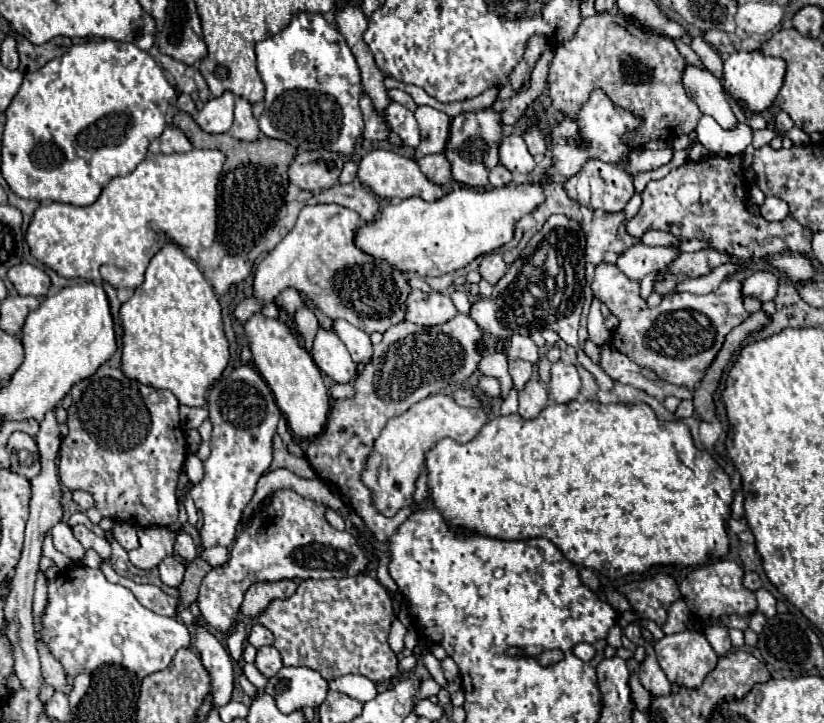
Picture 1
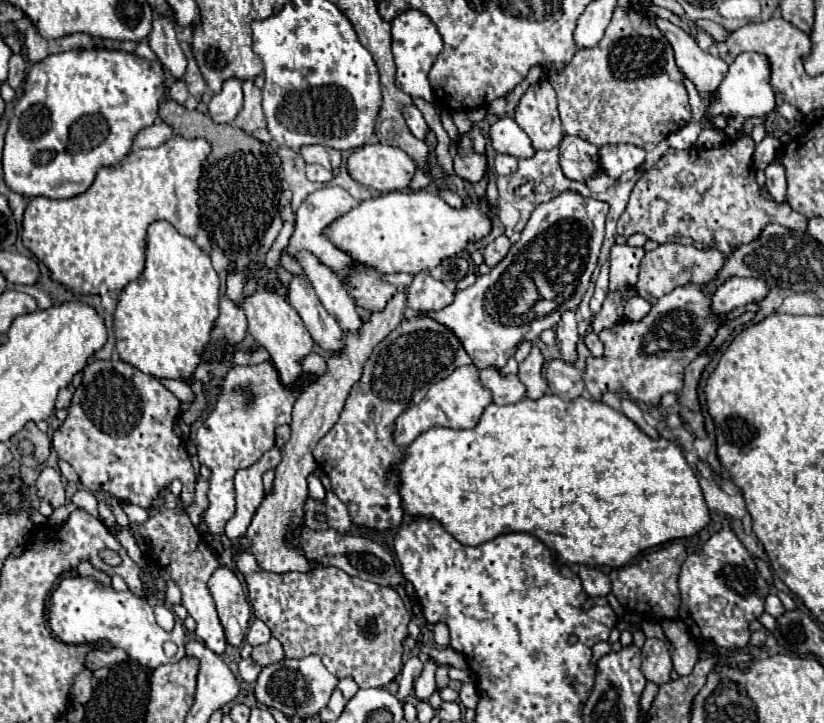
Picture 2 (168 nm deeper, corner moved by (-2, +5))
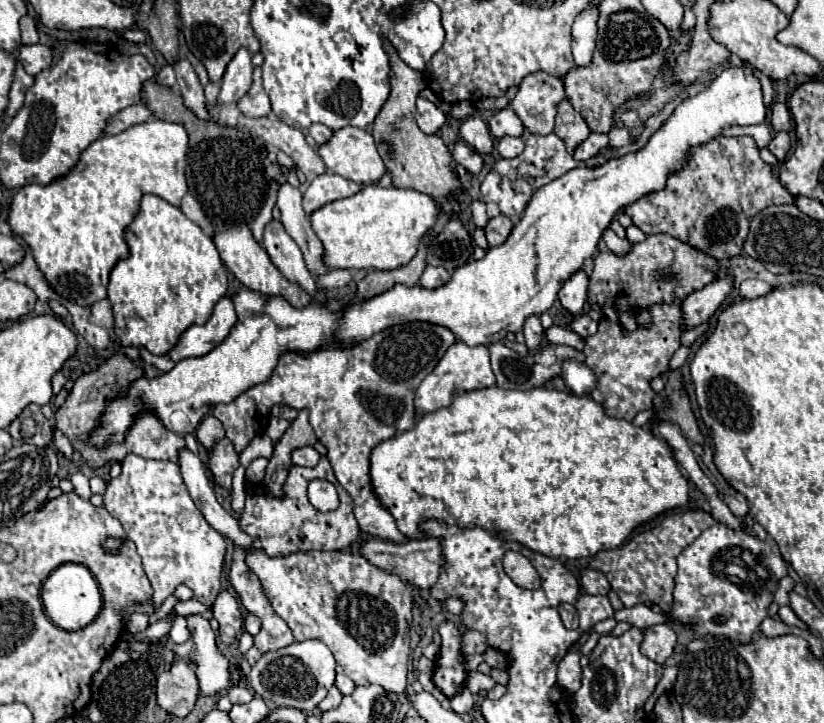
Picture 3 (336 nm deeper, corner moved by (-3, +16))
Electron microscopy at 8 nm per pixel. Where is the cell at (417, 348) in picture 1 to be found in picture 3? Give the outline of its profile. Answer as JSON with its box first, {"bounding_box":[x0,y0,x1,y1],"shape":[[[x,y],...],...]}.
{"bounding_box":[211,322,457,544],"shape":[[[407,322],[407,324],[387,328],[375,336],[371,336],[369,340],[357,342],[351,348],[321,348],[321,350],[313,350],[313,352],[289,352],[289,354],[281,356],[277,368],[273,370],[271,378],[267,382],[249,388],[247,392],[243,392],[229,404],[217,404],[211,410],[211,414],[223,422],[227,438],[233,442],[235,450],[241,452],[255,434],[265,430],[267,416],[269,416],[269,410],[273,404],[309,408],[311,410],[311,426],[317,434],[317,440],[321,440],[327,448],[327,454],[329,454],[327,458],[333,466],[337,480],[353,498],[353,512],[355,512],[355,518],[357,518],[361,530],[369,536],[383,538],[383,540],[389,540],[395,544],[403,544],[407,538],[397,530],[395,518],[381,506],[381,502],[377,500],[377,496],[371,490],[369,454],[379,442],[383,442],[399,432],[405,432],[417,424],[415,392],[417,392],[421,380],[427,374],[431,374],[433,368],[437,366],[437,352],[441,358],[453,342],[457,342],[455,334],[443,326],[429,324],[429,322]]]}

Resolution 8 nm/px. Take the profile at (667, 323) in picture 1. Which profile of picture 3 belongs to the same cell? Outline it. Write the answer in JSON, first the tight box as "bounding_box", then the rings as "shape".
{"bounding_box":[585,304,681,420],"shape":[[[655,304],[651,306],[651,314],[651,328],[639,326],[635,332],[623,332],[617,322],[603,318],[599,320],[597,334],[585,338],[585,364],[597,376],[597,388],[591,392],[591,398],[605,408],[607,416],[633,420],[637,412],[651,408],[655,392],[649,382],[669,368],[673,352],[681,346],[681,304]]]}

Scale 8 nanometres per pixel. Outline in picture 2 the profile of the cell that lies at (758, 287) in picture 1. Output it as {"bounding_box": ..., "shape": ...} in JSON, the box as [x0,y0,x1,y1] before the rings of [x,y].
{"bounding_box":[712,277,770,315],"shape":[[[732,277],[718,285],[712,297],[712,311],[722,315],[730,313],[742,305],[748,305],[752,301],[762,301],[768,295],[770,287],[764,283],[764,279],[756,277]]]}

